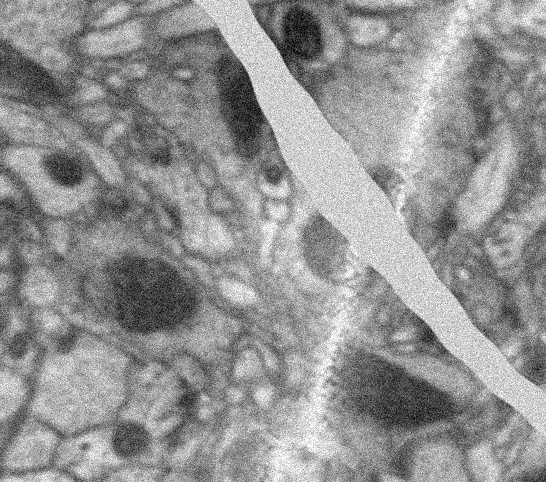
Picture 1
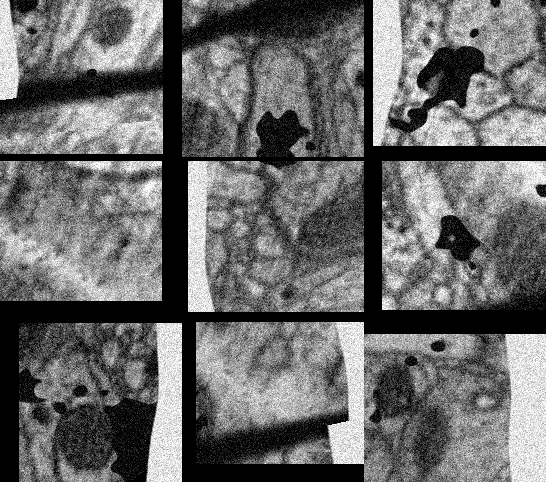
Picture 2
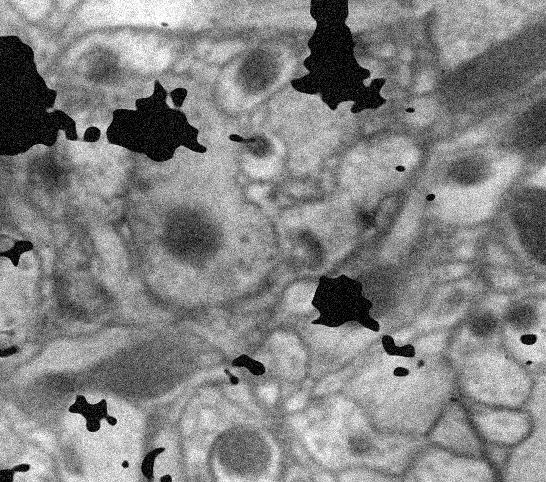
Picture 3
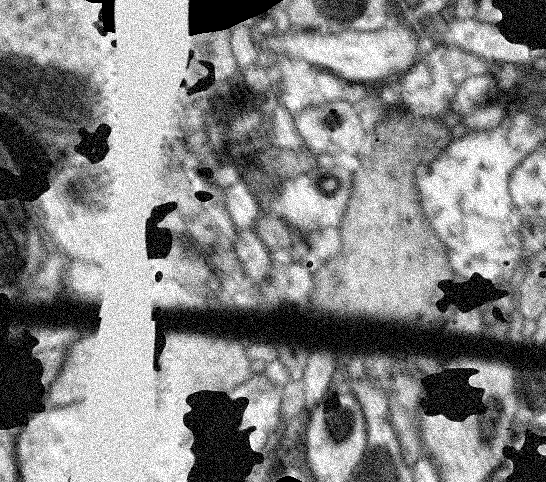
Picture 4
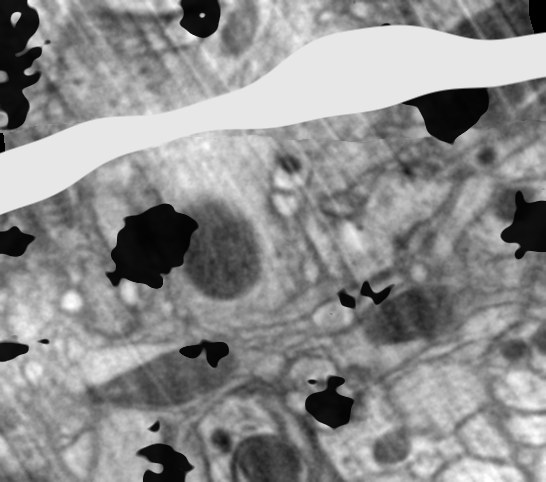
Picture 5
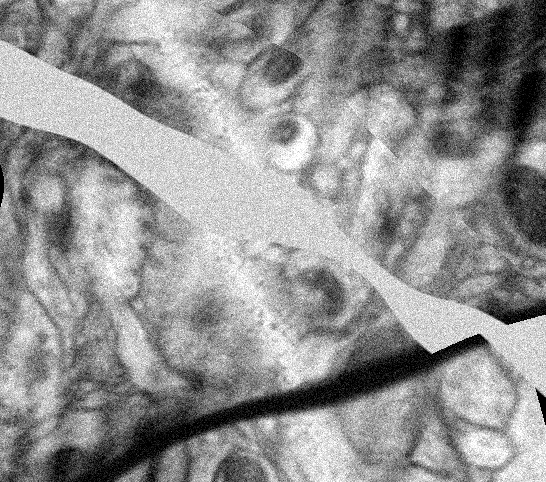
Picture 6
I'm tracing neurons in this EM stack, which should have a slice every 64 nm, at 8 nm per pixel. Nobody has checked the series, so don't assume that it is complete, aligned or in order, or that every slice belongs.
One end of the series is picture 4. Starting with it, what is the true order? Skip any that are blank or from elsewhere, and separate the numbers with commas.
4, 6, 3, 5, 2, 1

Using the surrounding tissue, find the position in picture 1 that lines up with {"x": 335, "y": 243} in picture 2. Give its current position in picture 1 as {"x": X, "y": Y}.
{"x": 33, "y": 93}

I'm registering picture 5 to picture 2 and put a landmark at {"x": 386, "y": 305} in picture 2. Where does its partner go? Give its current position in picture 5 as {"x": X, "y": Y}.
{"x": 72, "y": 300}

